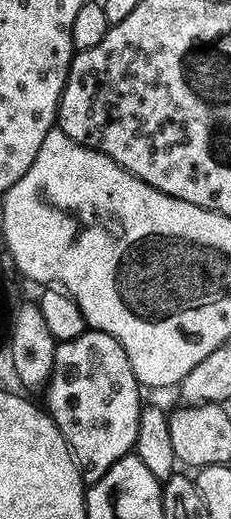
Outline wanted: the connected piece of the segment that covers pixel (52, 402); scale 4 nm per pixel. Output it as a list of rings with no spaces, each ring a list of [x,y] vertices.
[[[83,330],[71,340],[58,341],[55,346],[55,364],[45,381],[46,388],[47,415],[55,421],[65,442],[71,447],[71,454],[81,469],[82,479],[88,485],[95,484],[118,459],[136,447],[139,415],[145,405],[143,400],[139,401],[141,385],[133,374],[133,366],[129,366],[129,358],[121,342],[109,334],[94,330]]]

